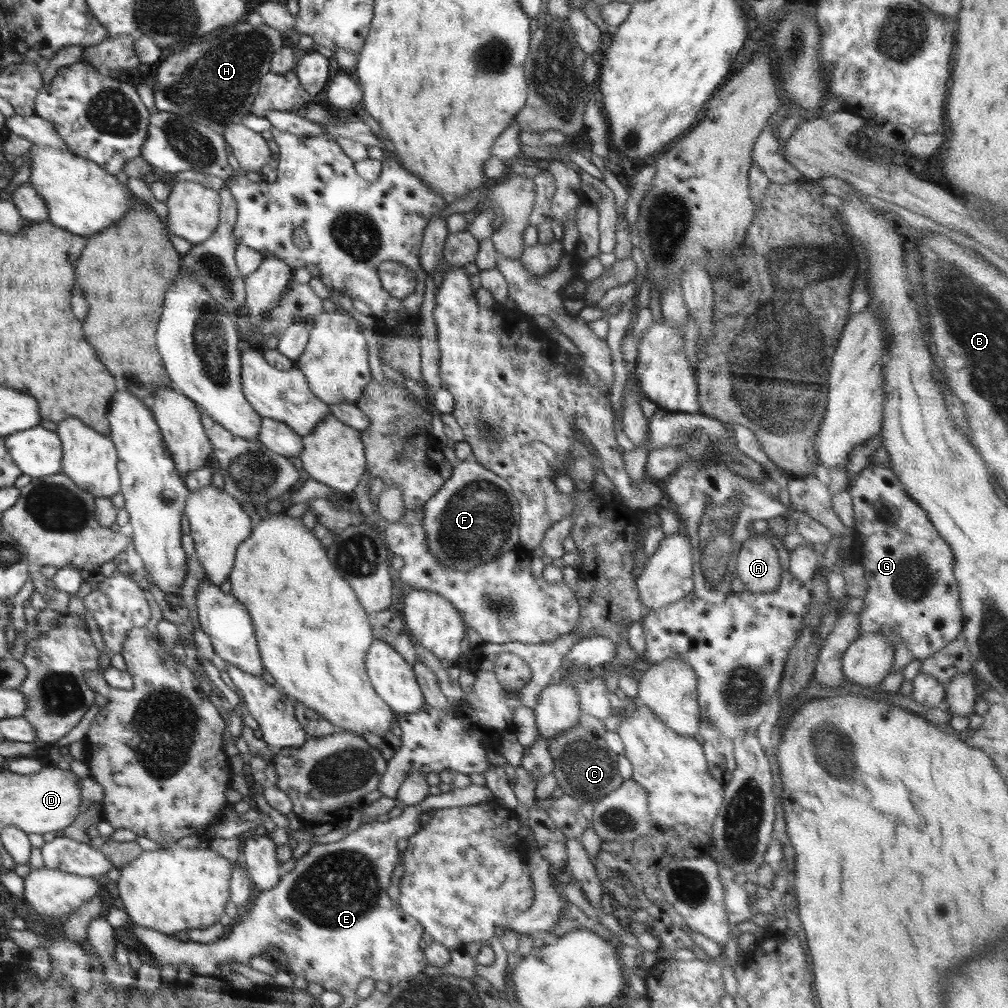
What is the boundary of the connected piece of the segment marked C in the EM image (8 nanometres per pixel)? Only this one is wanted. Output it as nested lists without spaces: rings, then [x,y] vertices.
[[[581,713],[576,726],[559,732],[549,742],[550,754],[555,761],[551,773],[556,777],[557,786],[573,798],[588,798],[596,802],[598,798],[616,790],[624,781],[616,764],[620,755],[608,748],[604,740],[606,731],[603,719]]]

